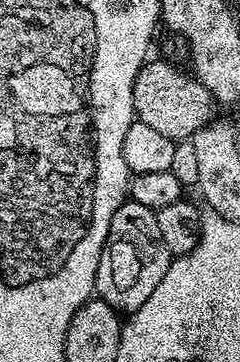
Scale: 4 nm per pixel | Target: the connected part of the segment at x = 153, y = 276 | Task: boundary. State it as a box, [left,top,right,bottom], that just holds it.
[95,199,171,312]

